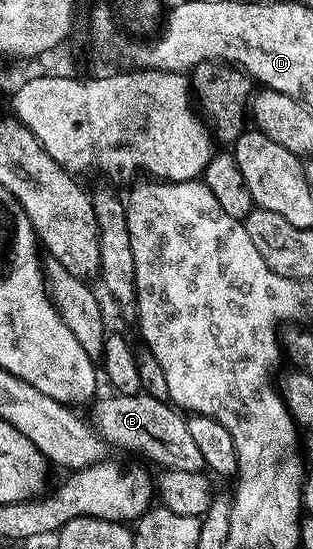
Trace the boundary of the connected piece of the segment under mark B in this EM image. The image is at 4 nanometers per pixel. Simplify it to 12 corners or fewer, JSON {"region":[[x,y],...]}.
{"region":[[142,392],[96,399],[108,445],[204,469],[186,417]]}

